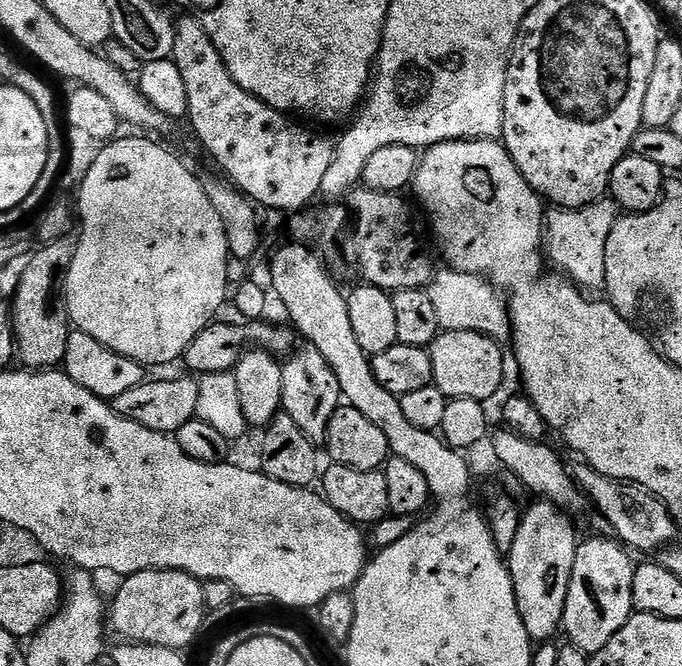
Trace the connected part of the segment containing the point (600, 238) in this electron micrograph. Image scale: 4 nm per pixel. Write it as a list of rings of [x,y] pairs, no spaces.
[[[611,198],[596,200],[593,204],[587,204],[581,208],[557,208],[553,207],[546,216],[546,256],[549,261],[557,264],[559,271],[567,279],[581,289],[604,288],[606,278],[606,238],[610,238],[610,230],[616,225],[618,209],[616,201]]]

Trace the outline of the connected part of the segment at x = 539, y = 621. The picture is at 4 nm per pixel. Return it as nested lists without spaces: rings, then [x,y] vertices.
[[[532,502],[523,513],[518,534],[514,538],[512,548],[506,553],[508,572],[514,582],[514,594],[518,602],[518,614],[522,614],[522,622],[526,626],[526,634],[530,634],[533,642],[548,642],[555,632],[561,631],[566,610],[566,594],[570,586],[570,574],[574,570],[578,535],[569,517],[561,509],[547,502]]]

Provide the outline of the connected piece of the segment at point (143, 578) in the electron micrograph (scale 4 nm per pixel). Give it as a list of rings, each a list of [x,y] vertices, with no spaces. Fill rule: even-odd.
[[[151,568],[123,577],[121,584],[106,612],[107,627],[113,628],[121,641],[177,650],[195,642],[206,617],[204,586],[196,577],[178,570]]]

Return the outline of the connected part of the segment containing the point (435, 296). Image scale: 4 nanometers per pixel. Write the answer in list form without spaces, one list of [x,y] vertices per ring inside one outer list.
[[[437,271],[432,283],[426,289],[430,302],[434,302],[434,311],[438,313],[438,322],[446,332],[470,330],[486,334],[492,340],[507,341],[512,335],[512,323],[508,317],[505,297],[493,288],[483,276],[454,272]]]

